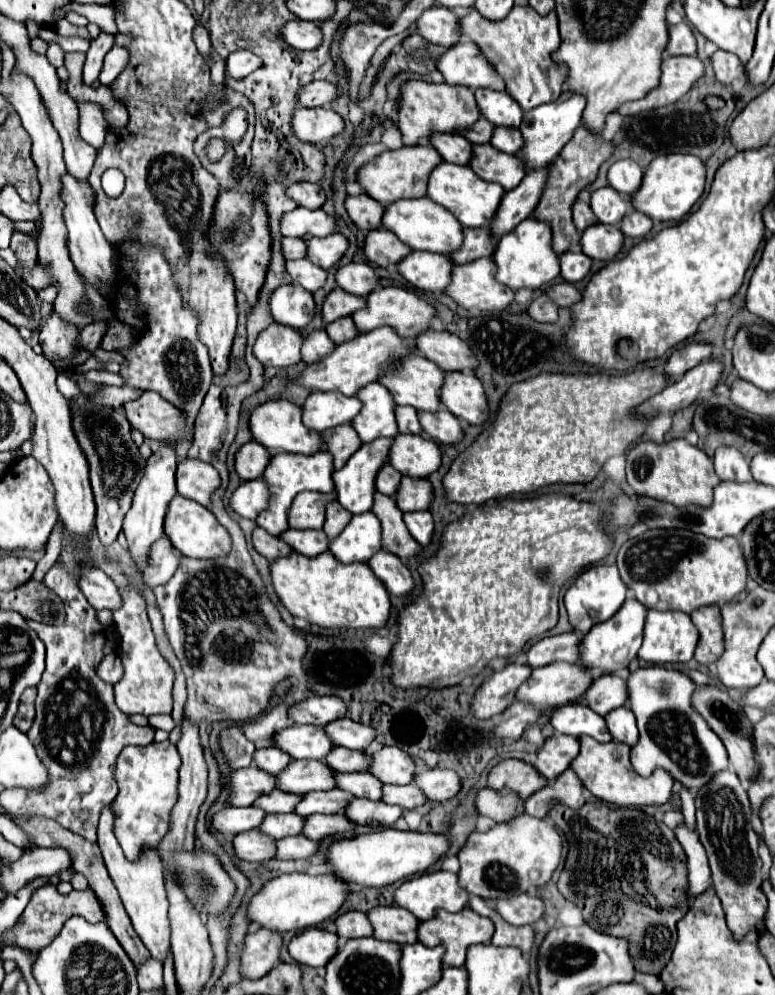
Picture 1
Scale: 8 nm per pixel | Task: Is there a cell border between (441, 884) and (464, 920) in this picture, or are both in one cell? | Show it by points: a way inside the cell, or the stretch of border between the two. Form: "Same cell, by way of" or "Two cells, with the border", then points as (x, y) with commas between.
Two cells, with the border (420, 922), (436, 917), (437, 911), (445, 910), (454, 913), (462, 911), (463, 909), (465, 909), (465, 907), (468, 906)

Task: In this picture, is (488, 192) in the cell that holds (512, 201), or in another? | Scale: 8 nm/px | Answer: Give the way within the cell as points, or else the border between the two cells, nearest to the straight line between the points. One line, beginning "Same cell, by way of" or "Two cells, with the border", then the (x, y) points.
Two cells, with the border (488, 227), (493, 222), (493, 217), (495, 217), (495, 215), (497, 214), (503, 195), (506, 192)

